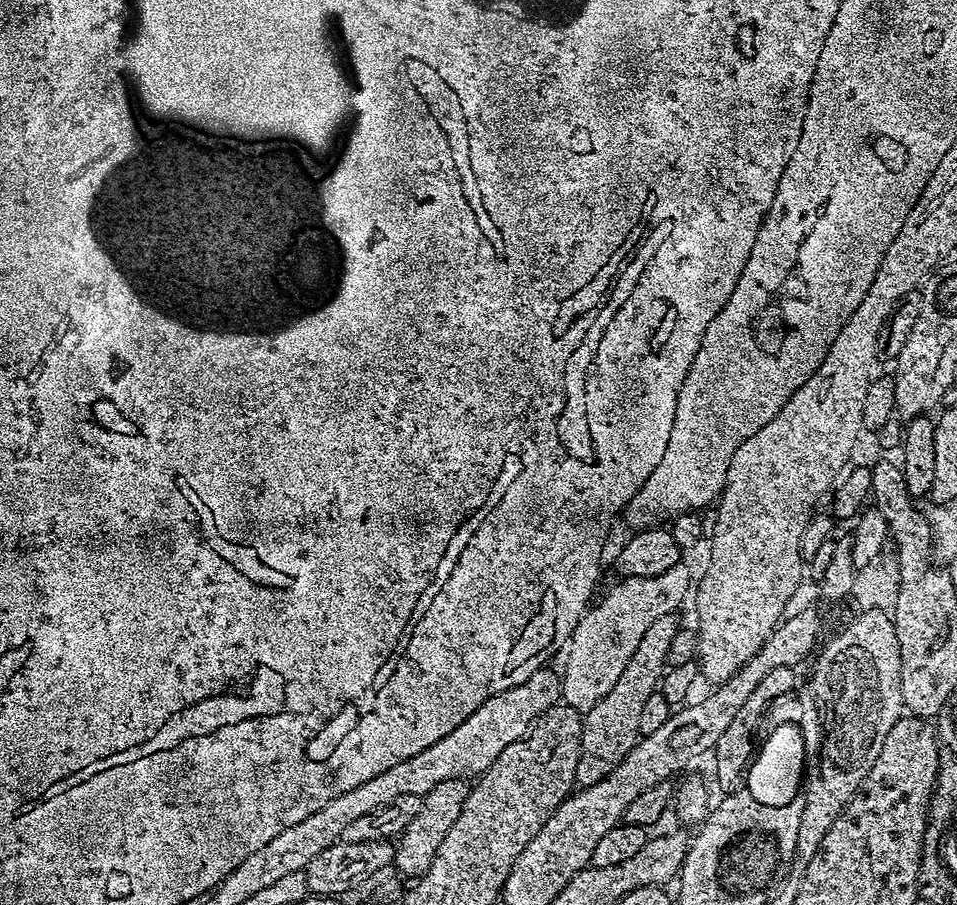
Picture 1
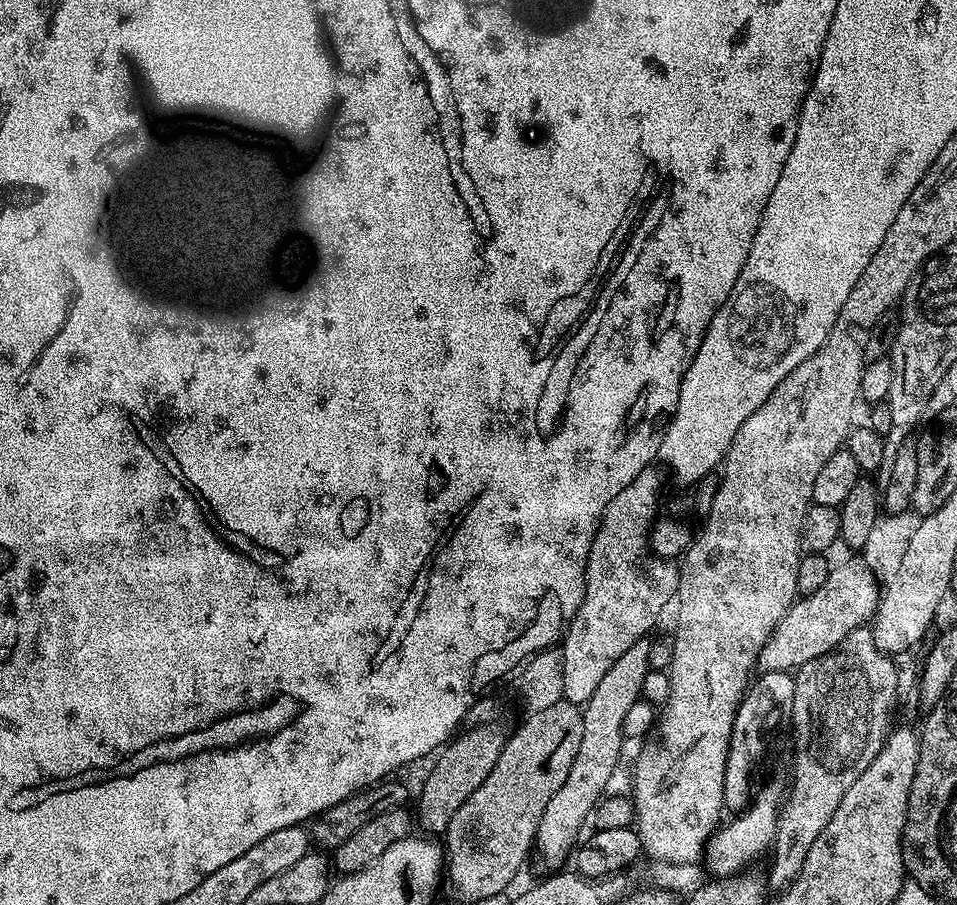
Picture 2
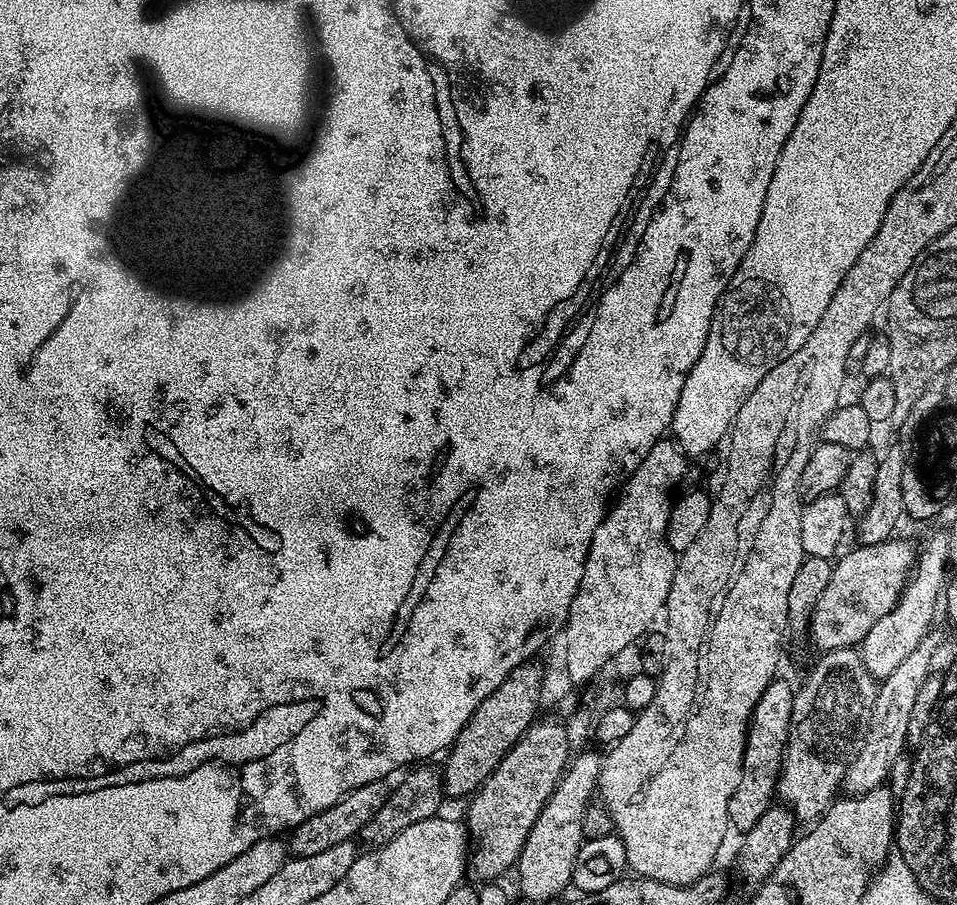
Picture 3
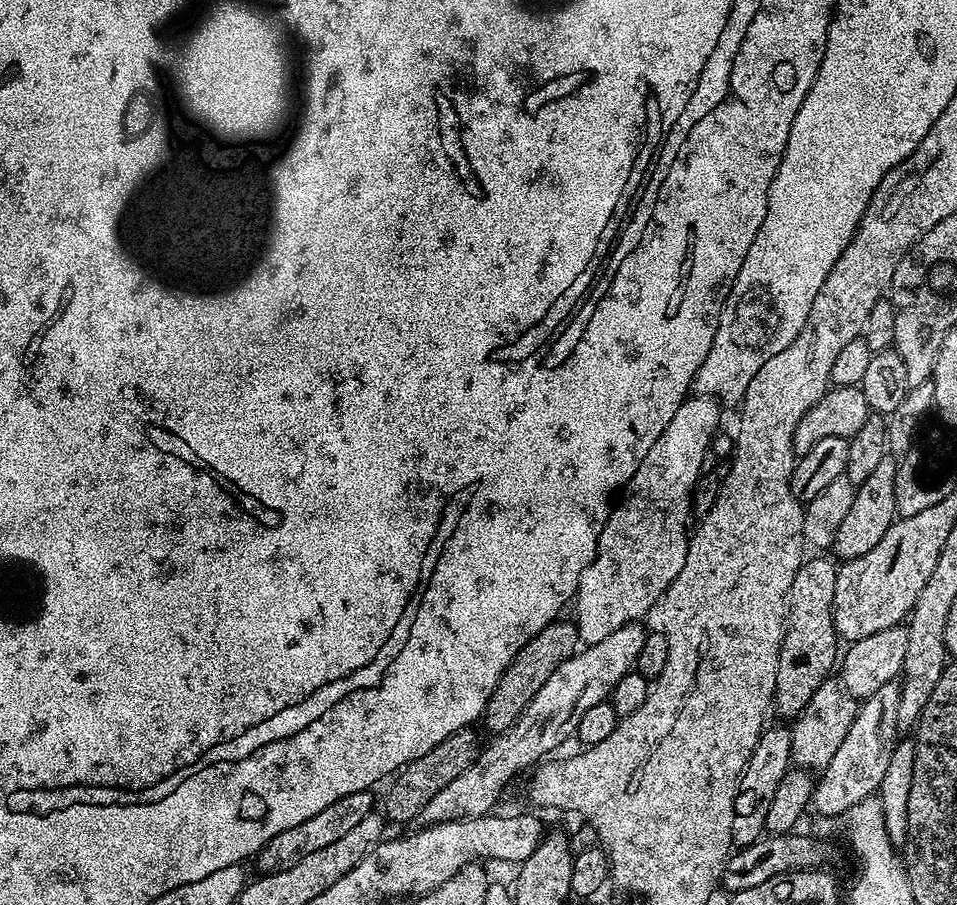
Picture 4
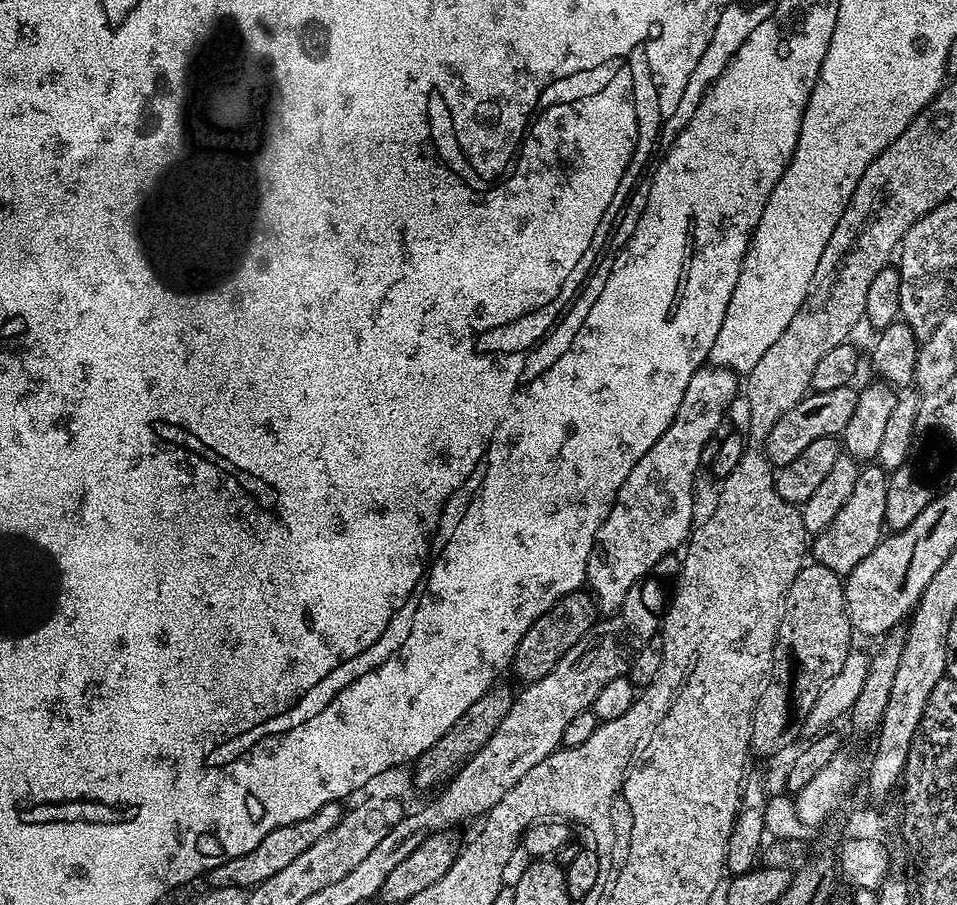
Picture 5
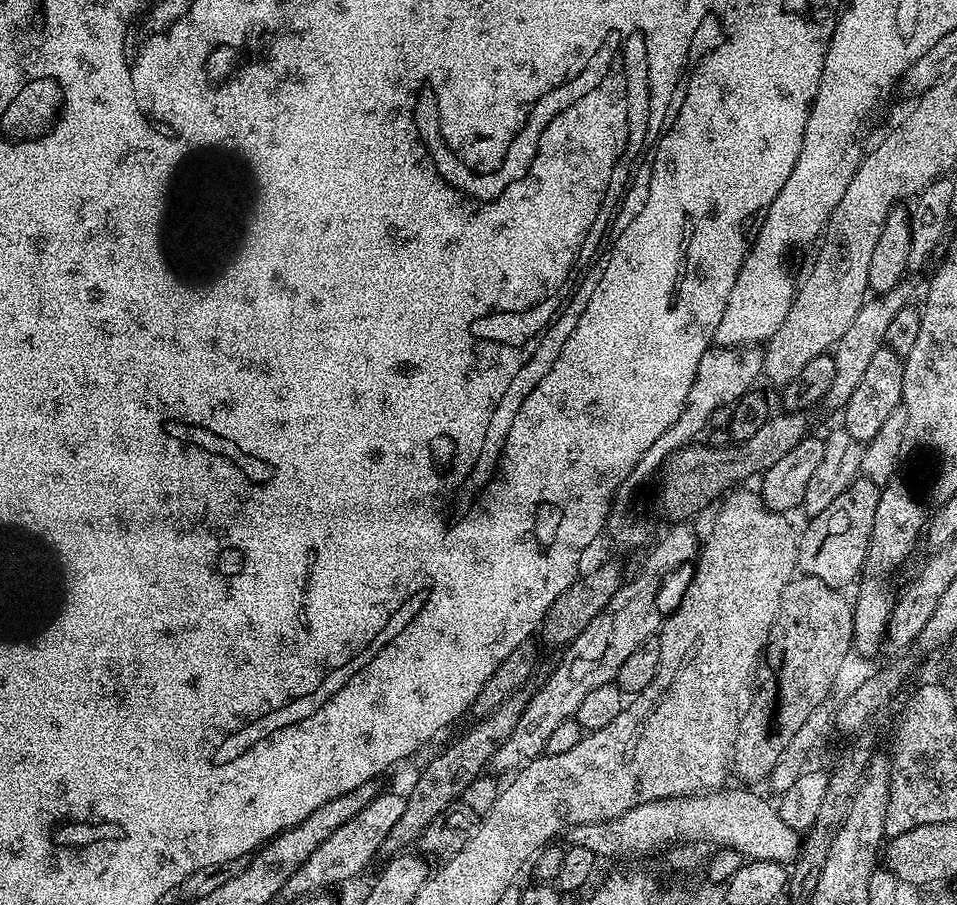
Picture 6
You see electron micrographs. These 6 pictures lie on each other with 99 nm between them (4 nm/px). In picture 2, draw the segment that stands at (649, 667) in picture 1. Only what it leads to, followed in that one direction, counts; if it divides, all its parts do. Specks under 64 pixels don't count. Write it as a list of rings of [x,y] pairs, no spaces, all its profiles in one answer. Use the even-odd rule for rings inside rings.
[[[643,639],[634,642],[634,646],[630,646],[630,650],[626,650],[626,654],[622,654],[622,658],[618,658],[618,662],[614,662],[614,666],[610,666],[610,670],[606,670],[606,675],[603,676],[602,682],[598,682],[594,694],[590,694],[588,703],[583,705],[582,742],[578,746],[574,766],[570,766],[570,774],[566,774],[566,782],[562,782],[562,787],[556,791],[554,798],[550,798],[546,810],[542,813],[542,822],[538,826],[538,834],[536,835],[534,856],[540,859],[542,867],[552,868],[548,870],[560,870],[567,865],[564,864],[567,860],[569,863],[570,857],[581,839],[580,827],[583,826],[587,818],[589,821],[590,815],[596,811],[596,803],[609,791],[608,783],[611,782],[612,775],[615,774],[616,767],[620,764],[620,751],[626,747],[622,721],[626,718],[630,706],[634,706],[634,702],[641,699],[642,682],[650,671],[648,666],[649,658],[649,641]]]

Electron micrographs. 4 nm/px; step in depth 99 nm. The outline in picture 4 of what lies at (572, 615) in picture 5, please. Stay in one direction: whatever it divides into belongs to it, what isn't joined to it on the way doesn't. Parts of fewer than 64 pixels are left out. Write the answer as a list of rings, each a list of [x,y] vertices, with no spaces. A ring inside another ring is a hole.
[[[570,620],[568,622],[562,621],[552,621],[540,630],[530,642],[526,642],[498,680],[497,686],[487,700],[482,717],[483,723],[486,722],[486,726],[492,731],[492,734],[502,733],[512,726],[521,716],[522,710],[541,690],[543,683],[554,674],[554,670],[578,650],[579,636],[575,623]]]

